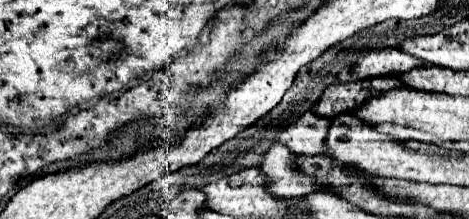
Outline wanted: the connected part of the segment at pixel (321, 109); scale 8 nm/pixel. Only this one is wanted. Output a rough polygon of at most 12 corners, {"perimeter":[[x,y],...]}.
{"perimeter":[[365,81],[329,85],[311,107],[319,117],[339,115],[377,95]]}

